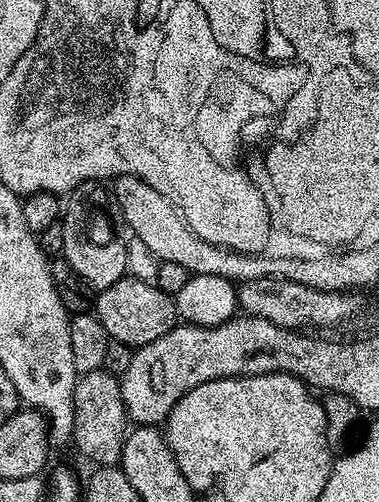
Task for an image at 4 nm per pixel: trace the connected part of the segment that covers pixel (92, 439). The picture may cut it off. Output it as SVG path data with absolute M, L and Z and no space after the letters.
M98 370L77 377L73 391L75 398L75 426L72 447L77 447L83 455L97 466L113 466L121 459L121 447L127 435L127 417L123 406L121 381L112 372Z

